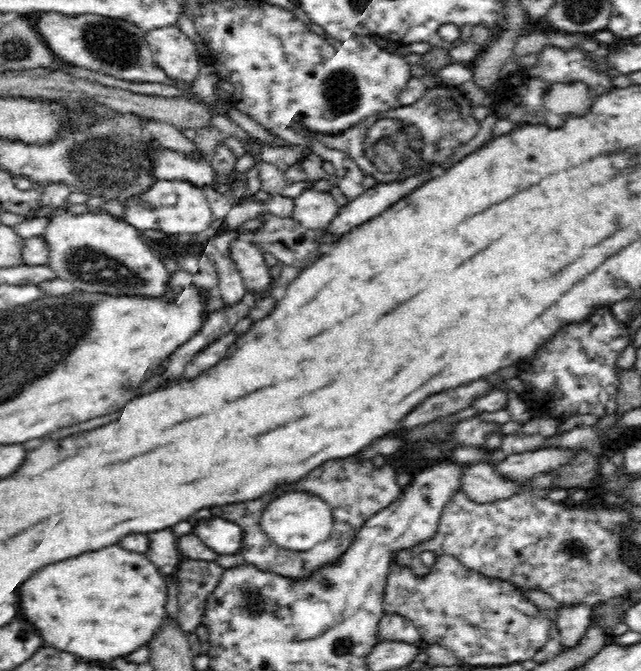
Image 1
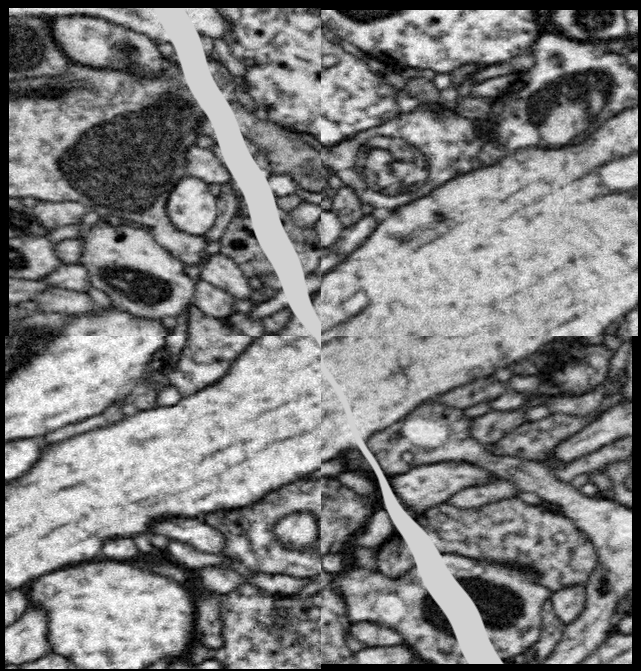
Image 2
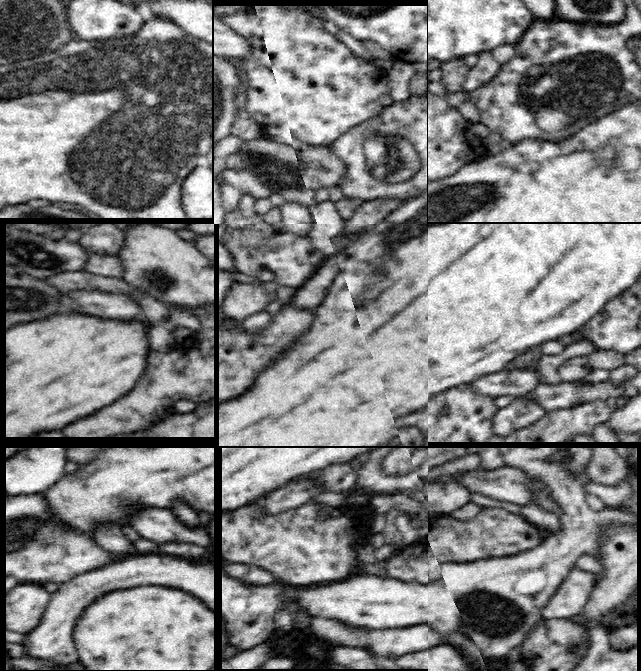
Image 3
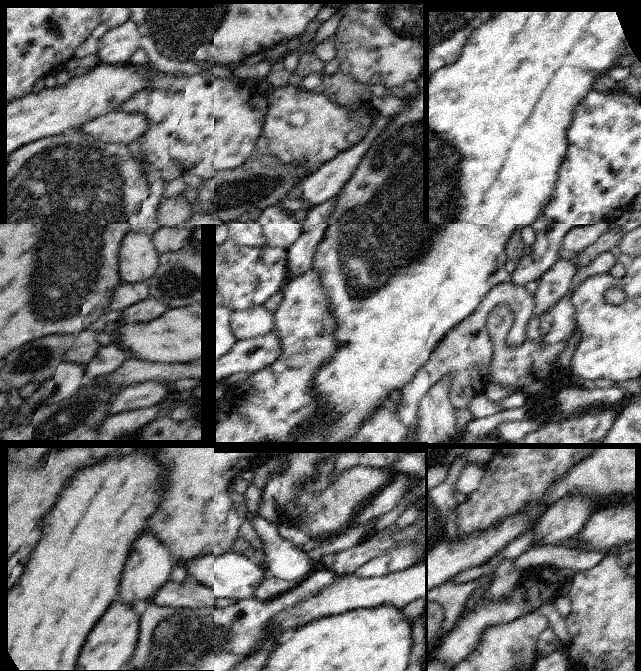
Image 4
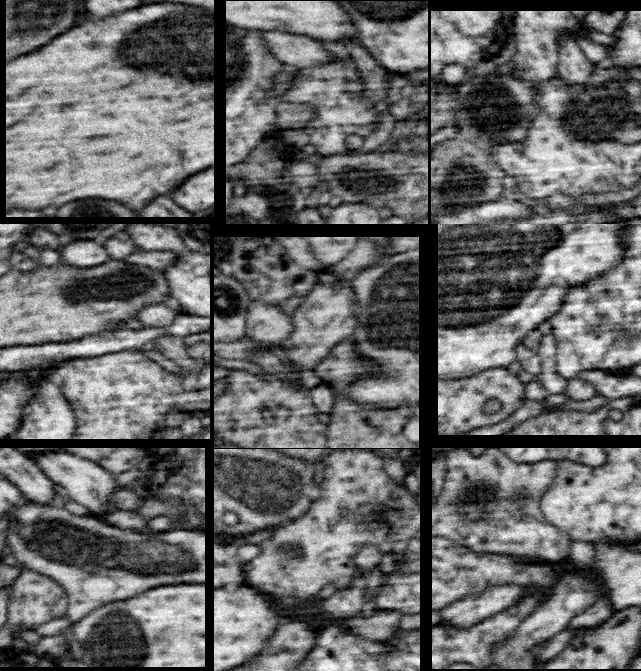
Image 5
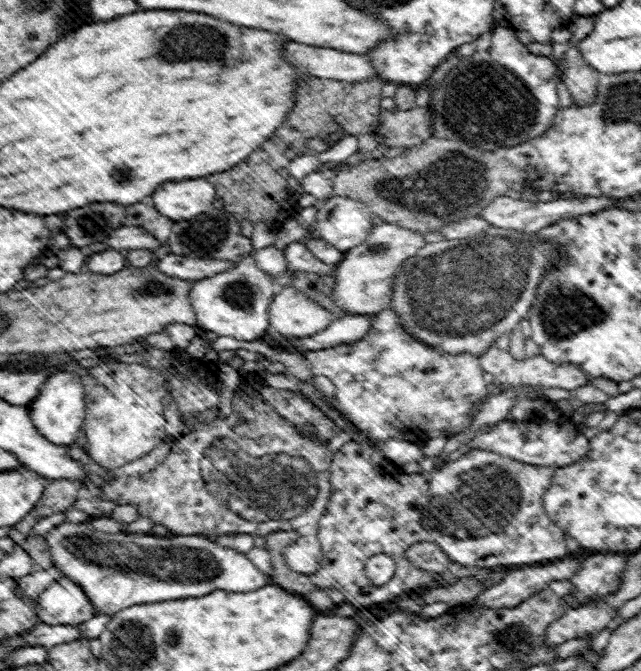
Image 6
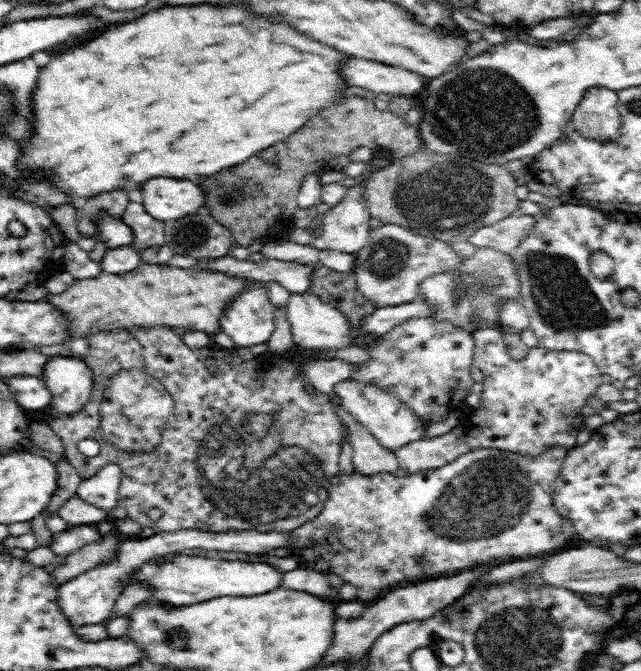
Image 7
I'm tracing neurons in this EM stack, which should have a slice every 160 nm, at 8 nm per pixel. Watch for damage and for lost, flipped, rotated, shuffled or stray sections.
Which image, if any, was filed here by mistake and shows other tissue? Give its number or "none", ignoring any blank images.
none

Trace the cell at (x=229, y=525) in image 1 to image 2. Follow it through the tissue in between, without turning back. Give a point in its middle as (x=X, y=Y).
(x=182, y=529)

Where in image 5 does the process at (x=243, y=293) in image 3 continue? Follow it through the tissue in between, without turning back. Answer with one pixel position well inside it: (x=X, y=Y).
(x=265, y=323)

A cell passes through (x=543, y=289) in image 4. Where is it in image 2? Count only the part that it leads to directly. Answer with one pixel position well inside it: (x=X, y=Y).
(x=489, y=428)

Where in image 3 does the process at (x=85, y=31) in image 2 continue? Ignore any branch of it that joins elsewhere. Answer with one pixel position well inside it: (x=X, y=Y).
(x=94, y=17)

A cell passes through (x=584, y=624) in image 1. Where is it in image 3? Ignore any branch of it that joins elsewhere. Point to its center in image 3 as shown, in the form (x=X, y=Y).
(x=569, y=601)

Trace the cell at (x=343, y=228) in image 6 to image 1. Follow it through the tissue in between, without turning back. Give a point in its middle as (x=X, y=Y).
(x=316, y=209)

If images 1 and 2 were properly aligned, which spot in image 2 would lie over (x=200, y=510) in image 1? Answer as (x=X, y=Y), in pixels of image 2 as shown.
(x=195, y=519)

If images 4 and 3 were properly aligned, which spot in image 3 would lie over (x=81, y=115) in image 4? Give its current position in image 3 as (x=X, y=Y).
(x=226, y=23)

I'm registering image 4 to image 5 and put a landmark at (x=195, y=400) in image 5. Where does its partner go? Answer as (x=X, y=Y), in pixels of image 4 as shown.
(x=251, y=458)

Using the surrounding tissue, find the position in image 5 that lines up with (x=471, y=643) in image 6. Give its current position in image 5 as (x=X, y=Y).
(x=475, y=641)

